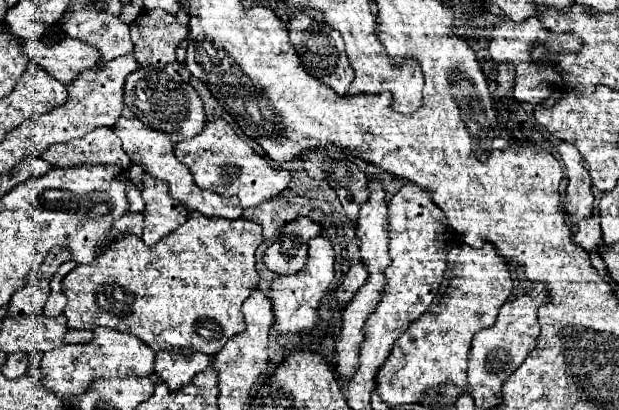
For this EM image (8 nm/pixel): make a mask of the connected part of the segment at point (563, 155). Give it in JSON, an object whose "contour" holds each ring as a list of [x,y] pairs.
{"contour":[[[558,143],[556,153],[558,153],[558,157],[566,169],[566,177],[568,177],[564,205],[566,205],[570,221],[578,223],[582,219],[592,217],[594,195],[592,195],[592,179],[588,175],[586,161],[578,153],[578,149],[574,149],[574,145],[570,145],[570,143]]]}

